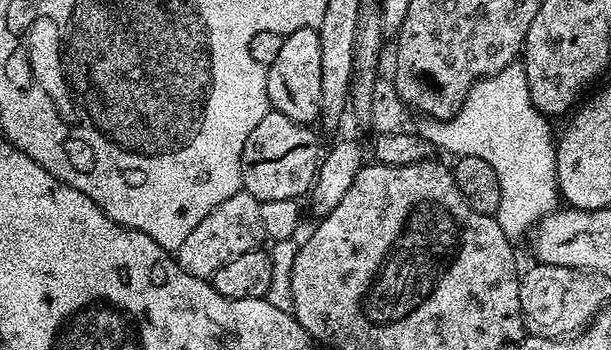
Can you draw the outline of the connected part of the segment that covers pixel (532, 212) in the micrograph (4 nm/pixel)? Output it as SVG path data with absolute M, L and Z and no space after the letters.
M524 64L508 65L500 69L498 73L493 73L490 77L476 81L475 84L469 86L468 93L465 94L457 112L452 117L433 119L428 124L428 136L440 148L442 145L443 148L450 149L453 155L481 157L487 163L491 163L491 167L495 167L501 184L499 220L502 229L512 231L512 229L525 229L528 225L529 228L536 226L537 222L558 204L555 133L553 137L552 131L549 130L550 122L545 114L538 113L533 105Z

